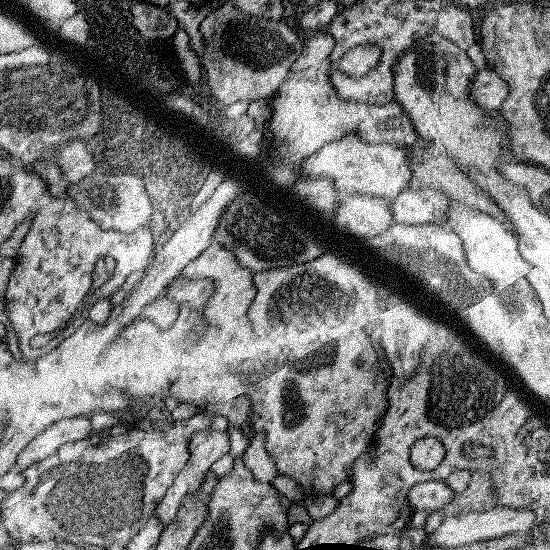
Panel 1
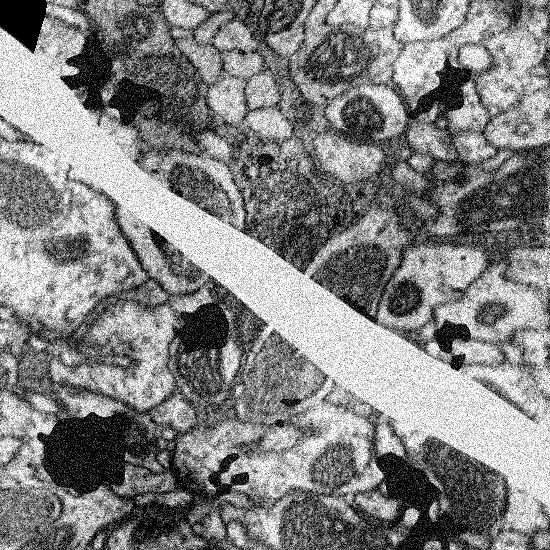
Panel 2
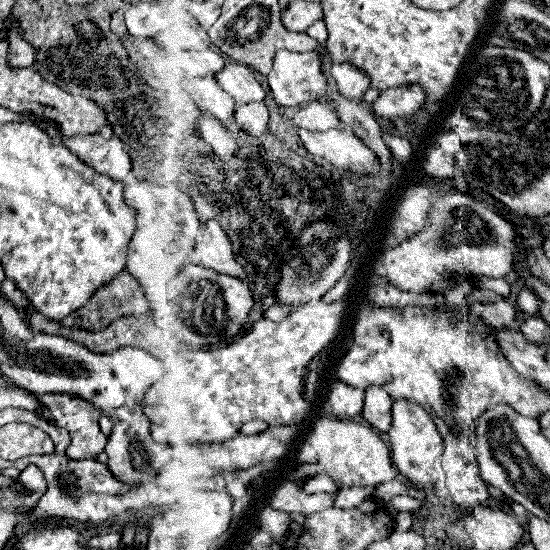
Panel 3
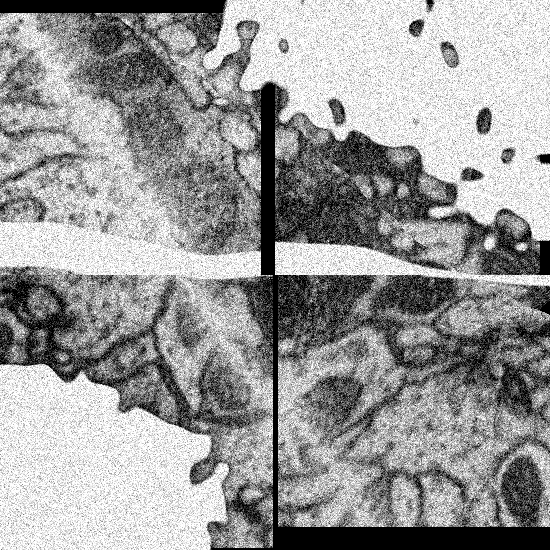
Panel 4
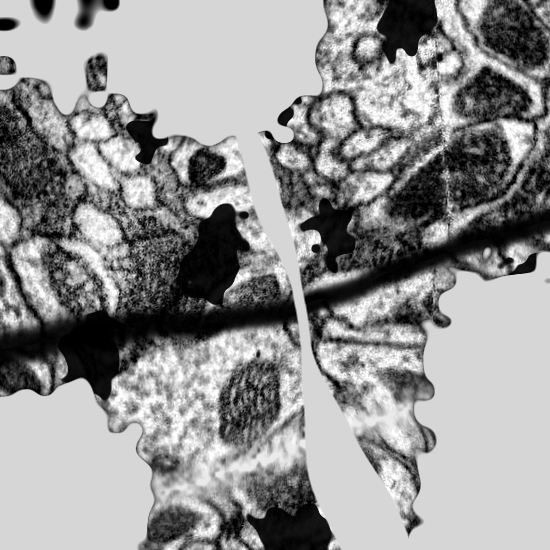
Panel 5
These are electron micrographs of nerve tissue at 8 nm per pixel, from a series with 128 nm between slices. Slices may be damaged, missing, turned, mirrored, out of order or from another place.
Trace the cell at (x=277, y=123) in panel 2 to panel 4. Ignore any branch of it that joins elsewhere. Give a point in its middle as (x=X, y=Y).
(x=286, y=146)

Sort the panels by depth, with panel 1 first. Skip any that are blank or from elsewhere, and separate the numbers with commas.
1, 2, 5, 3, 4

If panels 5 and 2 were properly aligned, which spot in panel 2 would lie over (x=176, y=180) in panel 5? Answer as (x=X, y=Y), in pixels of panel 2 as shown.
(x=325, y=130)

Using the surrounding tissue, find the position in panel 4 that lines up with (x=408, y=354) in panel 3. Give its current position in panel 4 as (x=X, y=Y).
(x=441, y=414)

